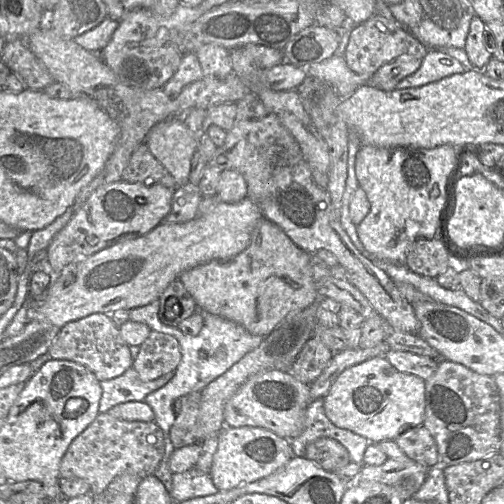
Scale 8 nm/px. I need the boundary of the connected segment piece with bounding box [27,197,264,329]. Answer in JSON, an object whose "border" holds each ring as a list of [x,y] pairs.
{"border":[[[249,197],[237,203],[218,200],[207,214],[189,222],[161,223],[140,237],[115,243],[79,263],[73,283],[64,283],[64,276],[59,276],[40,299],[31,300],[27,309],[28,321],[47,321],[61,329],[70,322],[93,314],[110,314],[120,309],[131,310],[148,305],[154,300],[159,300],[169,284],[177,280],[183,272],[206,262],[229,260],[241,253],[249,245],[254,228],[263,218],[259,207]]]}

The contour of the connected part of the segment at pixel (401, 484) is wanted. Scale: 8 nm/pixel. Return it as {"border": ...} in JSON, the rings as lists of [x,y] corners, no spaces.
{"border":[[[407,456],[399,459],[388,458],[378,466],[363,465],[360,472],[352,479],[346,481],[348,485],[382,483],[393,487],[402,500],[412,498],[421,488],[427,478],[429,468]]]}

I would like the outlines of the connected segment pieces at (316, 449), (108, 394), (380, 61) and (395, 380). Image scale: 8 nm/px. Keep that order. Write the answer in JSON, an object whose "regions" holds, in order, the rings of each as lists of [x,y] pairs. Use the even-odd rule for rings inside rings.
{"regions":[[[[319,438],[308,444],[304,457],[328,472],[335,472],[351,462],[347,449],[331,438]]],[[[130,368],[116,378],[100,382],[102,395],[99,402],[99,413],[106,413],[123,403],[143,402],[147,395],[165,386],[176,371],[177,369],[156,380],[144,382],[138,373]]],[[[375,14],[366,22],[352,28],[344,58],[351,71],[369,82],[371,76],[384,64],[394,61],[402,55],[423,59],[428,50],[406,29],[381,15]]],[[[378,356],[343,371],[323,404],[325,415],[336,427],[366,437],[371,443],[395,440],[403,432],[423,425],[425,380],[398,371],[385,356]]]]}

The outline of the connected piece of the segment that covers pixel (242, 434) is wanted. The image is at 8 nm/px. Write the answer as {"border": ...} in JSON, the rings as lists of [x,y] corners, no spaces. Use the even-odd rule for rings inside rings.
{"border":[[[225,426],[218,434],[218,447],[209,474],[218,491],[226,491],[271,475],[293,457],[290,441],[267,429]]]}

